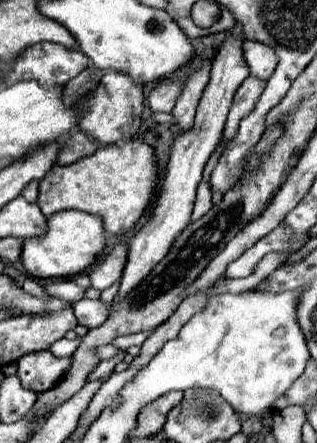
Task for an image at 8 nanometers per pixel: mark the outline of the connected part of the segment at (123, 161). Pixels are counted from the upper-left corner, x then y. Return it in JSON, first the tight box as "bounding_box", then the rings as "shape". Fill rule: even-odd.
{"bounding_box":[37,140,155,234],"shape":[[[139,140],[101,146],[95,154],[73,162],[71,166],[55,164],[39,182],[37,206],[45,216],[61,210],[81,210],[101,216],[107,234],[129,232],[151,202],[155,188],[155,156],[149,144]]]}

